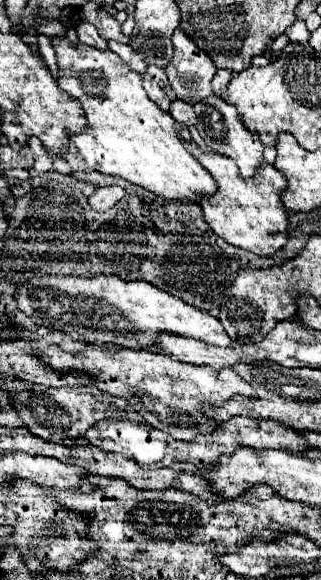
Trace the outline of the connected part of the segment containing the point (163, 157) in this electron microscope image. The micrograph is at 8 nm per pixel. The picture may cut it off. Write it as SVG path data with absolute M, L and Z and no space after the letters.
M66 35L50 37L50 41L58 59L58 85L62 91L70 93L82 103L84 117L88 121L82 133L70 135L70 141L76 145L78 153L84 157L90 169L124 177L130 183L140 185L164 199L198 201L196 197L212 195L216 191L216 181L182 145L182 137L192 139L188 127L182 127L182 123L176 123L166 111L156 107L156 103L146 95L140 75L134 73L116 53L108 49L102 51L102 49L86 47L84 43L74 45Z

